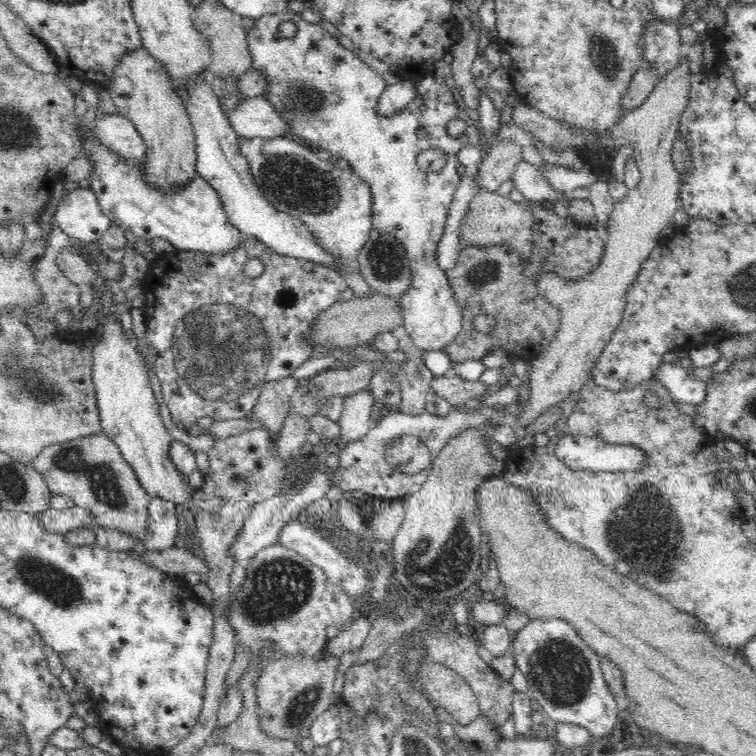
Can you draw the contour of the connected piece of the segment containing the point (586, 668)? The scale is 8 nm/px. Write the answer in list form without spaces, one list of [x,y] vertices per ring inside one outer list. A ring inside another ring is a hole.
[[[534,619],[512,637],[511,652],[516,667],[526,676],[530,697],[537,700],[548,718],[557,723],[583,726],[593,738],[605,738],[618,724],[614,694],[600,670],[600,656],[584,644],[568,622]]]

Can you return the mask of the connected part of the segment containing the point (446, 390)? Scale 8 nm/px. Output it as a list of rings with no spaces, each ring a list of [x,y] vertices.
[[[452,373],[431,380],[431,389],[454,408],[464,407],[477,402],[486,393],[482,381],[467,381]]]

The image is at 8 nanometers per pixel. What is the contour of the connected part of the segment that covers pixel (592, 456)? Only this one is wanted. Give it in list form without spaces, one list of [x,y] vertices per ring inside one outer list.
[[[564,434],[554,455],[572,470],[593,472],[636,472],[644,468],[643,450],[632,445],[613,445],[589,435]]]

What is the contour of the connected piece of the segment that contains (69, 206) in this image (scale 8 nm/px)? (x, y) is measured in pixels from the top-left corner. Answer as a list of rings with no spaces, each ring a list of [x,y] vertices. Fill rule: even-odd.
[[[78,187],[60,199],[54,219],[57,225],[77,241],[101,241],[112,219],[102,213],[96,193],[90,187]]]

